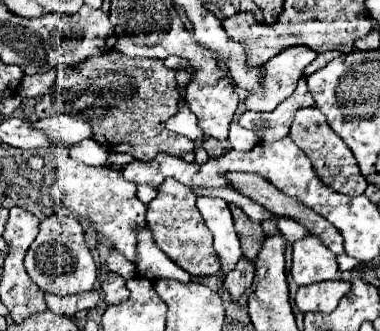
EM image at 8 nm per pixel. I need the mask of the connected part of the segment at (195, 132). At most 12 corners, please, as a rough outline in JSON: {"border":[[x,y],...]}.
{"border":[[186,101],[184,107],[166,121],[178,135],[204,141],[204,131],[196,123]]}

